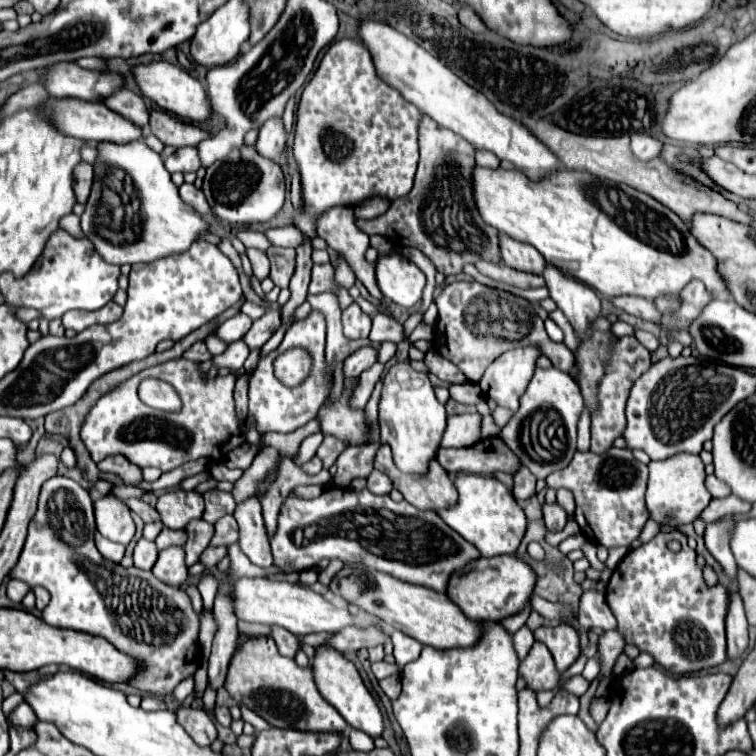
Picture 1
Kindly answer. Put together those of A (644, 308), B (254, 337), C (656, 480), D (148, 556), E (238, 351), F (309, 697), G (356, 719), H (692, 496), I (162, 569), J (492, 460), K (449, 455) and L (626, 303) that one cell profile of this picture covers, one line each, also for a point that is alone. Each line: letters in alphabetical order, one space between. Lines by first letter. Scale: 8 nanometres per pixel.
A L
B
C H
D
E
F
G
I
J K

